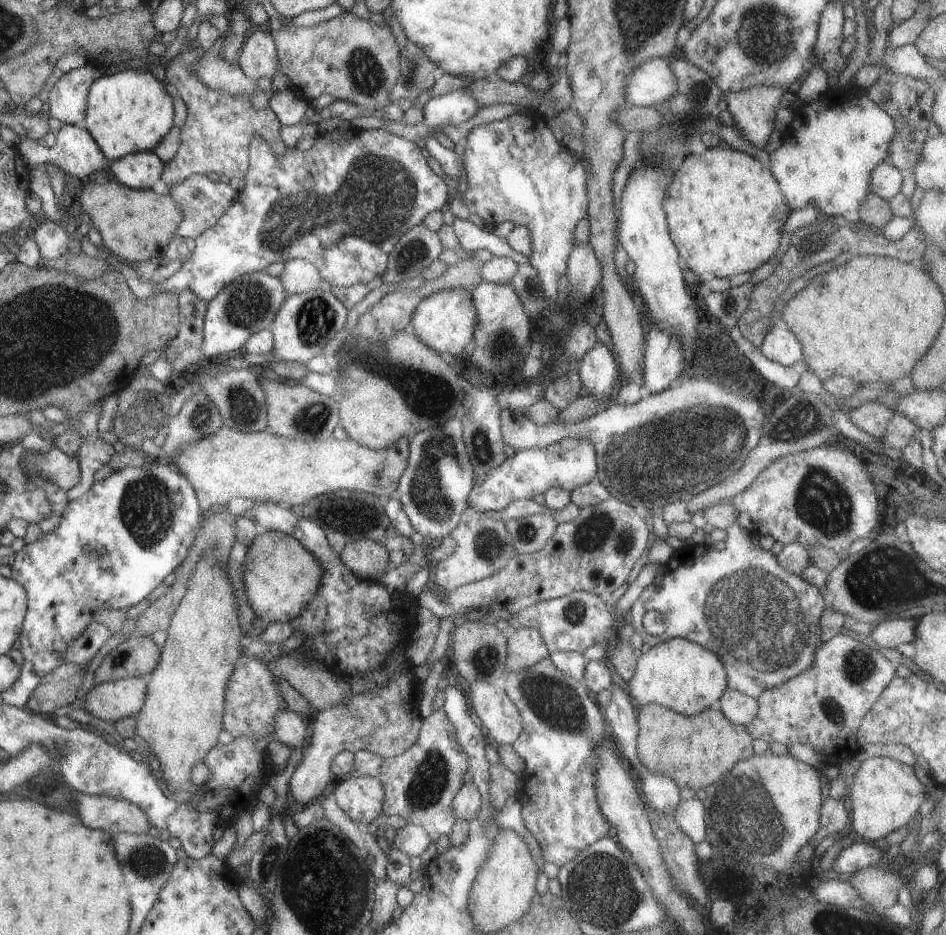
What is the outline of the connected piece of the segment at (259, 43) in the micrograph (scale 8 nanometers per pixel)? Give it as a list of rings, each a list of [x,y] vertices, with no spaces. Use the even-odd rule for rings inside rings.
[[[267,28],[250,33],[237,58],[242,72],[255,81],[264,76],[272,78],[278,69],[278,61],[277,48]]]

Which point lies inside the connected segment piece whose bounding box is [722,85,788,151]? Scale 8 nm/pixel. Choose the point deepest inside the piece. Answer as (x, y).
(754, 109)

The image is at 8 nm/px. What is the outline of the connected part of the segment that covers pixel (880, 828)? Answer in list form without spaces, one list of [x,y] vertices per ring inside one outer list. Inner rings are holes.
[[[870,757],[860,764],[848,787],[849,818],[854,830],[867,842],[886,838],[890,832],[905,826],[924,802],[925,785],[920,782],[910,765],[888,757]]]

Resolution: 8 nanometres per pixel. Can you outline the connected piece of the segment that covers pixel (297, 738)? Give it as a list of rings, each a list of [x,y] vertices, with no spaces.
[[[288,708],[281,710],[273,720],[273,738],[276,737],[286,746],[291,746],[292,750],[298,747],[302,748],[308,740],[306,727],[309,722],[310,720]]]

